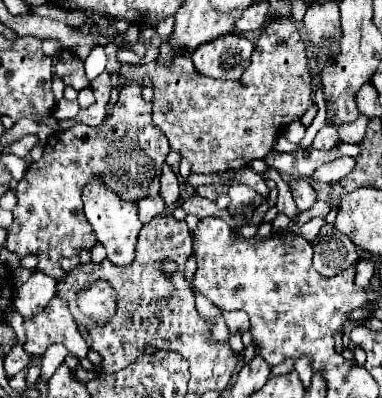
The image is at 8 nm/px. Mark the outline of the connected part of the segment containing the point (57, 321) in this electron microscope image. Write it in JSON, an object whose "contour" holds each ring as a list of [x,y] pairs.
{"contour":[[[54,297],[48,303],[48,315],[36,315],[28,321],[24,321],[26,335],[28,335],[28,345],[24,345],[26,353],[32,355],[42,355],[46,347],[54,343],[62,343],[70,353],[76,353],[76,357],[86,357],[88,345],[84,337],[80,335],[68,305]]]}

